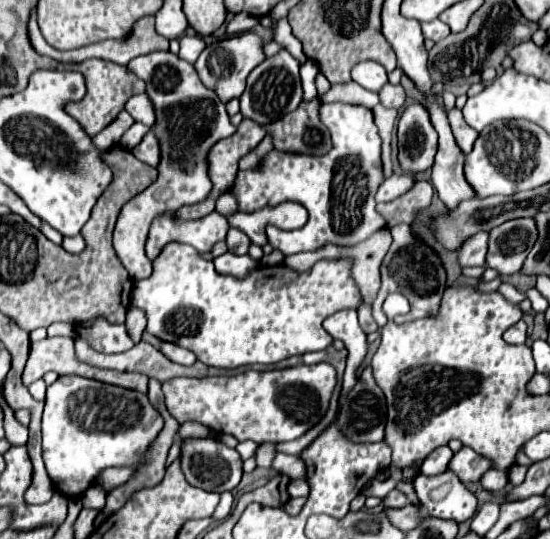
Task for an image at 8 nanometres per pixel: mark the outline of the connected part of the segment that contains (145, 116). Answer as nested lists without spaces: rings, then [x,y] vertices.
[[[140,94],[140,96],[134,96],[134,100],[128,102],[128,108],[130,116],[136,120],[136,122],[142,122],[146,126],[154,126],[156,124],[156,110],[154,110],[154,104],[152,100],[148,98],[148,94]]]

